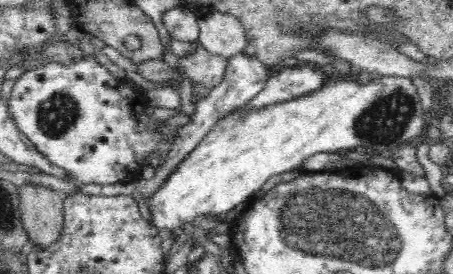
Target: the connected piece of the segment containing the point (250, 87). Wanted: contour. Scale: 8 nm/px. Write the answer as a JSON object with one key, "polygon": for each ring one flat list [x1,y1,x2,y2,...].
{"polygon":[[245,53,238,54,236,57,228,60,227,70,225,71,223,80,210,89,209,95,201,100,197,100,195,114,192,116,192,122,181,128,179,134,173,142,173,149,170,151,169,158,164,163,160,163,156,171,156,175,146,180,142,186,142,196,145,200,149,196,153,196,153,192,159,188,159,184,167,178,167,174,177,168,177,164,183,162,183,158,187,156,202,140,205,135,217,126,217,122,224,119,227,112,231,112,231,108,239,108,245,106,253,96,259,94,266,85,267,79,270,77,268,67,258,58,247,56]]}

